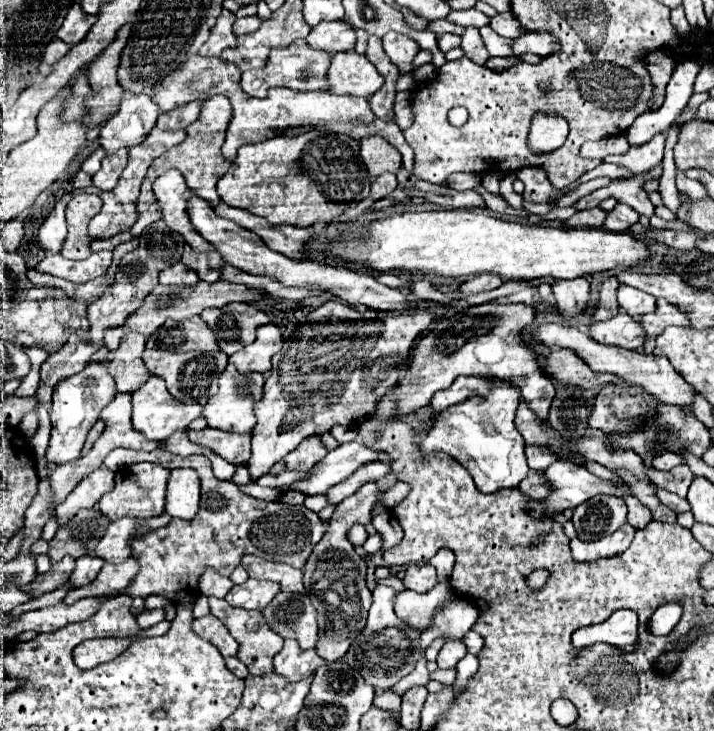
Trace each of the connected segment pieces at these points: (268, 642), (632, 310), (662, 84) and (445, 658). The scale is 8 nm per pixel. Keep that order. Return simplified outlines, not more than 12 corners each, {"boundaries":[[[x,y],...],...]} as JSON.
{"boundaries":[[[210,597],[210,613],[238,641],[252,675],[272,671],[284,639],[260,611]],[[620,285],[618,303],[628,315],[654,313],[656,299]],[[664,49],[646,53],[654,95],[648,111],[664,103],[664,89],[672,77],[674,61]],[[448,641],[438,653],[438,667],[450,669],[466,655],[462,641]]]}

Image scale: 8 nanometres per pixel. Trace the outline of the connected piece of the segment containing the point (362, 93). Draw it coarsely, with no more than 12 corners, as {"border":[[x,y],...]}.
{"border":[[356,51],[332,55],[332,93],[370,99],[384,77]]}

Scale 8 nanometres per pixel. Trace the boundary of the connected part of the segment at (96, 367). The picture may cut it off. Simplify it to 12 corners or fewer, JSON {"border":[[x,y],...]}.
{"border":[[108,361],[54,387],[48,461],[80,457],[118,393]]}

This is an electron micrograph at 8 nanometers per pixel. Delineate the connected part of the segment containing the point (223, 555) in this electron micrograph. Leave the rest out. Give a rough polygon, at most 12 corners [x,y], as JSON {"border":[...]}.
{"border":[[114,449],[104,465],[194,467],[194,519],[134,539],[130,597],[194,603],[242,555],[302,569],[328,523],[220,481],[204,455]]}

